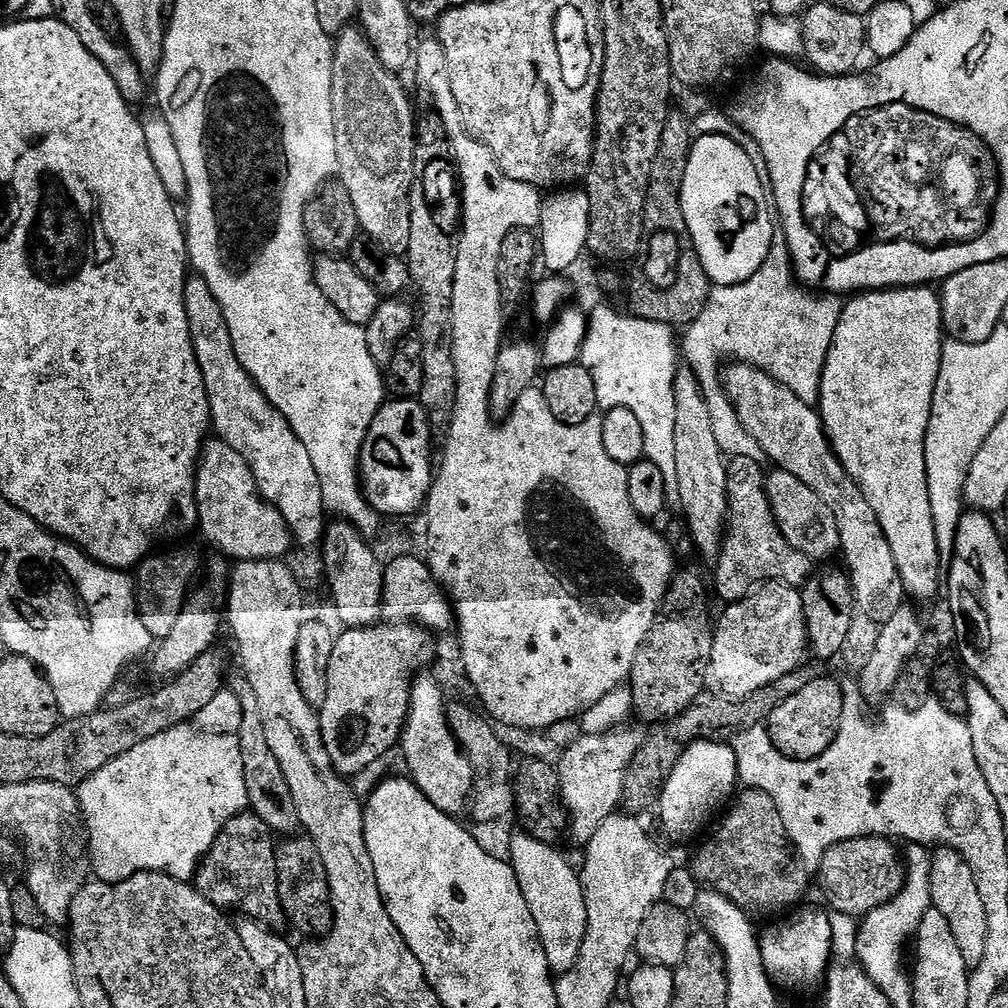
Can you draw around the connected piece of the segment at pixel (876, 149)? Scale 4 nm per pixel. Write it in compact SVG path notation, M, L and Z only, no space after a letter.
M885 103L883 107L870 109L862 114L862 118L855 119L851 123L850 138L854 142L856 180L859 180L863 202L866 202L866 208L875 217L879 233L887 240L913 240L915 244L928 240L928 244L936 244L936 240L974 240L986 231L996 201L1000 199L1000 168L996 165L996 156L991 148L987 147L980 137L974 135L971 128L962 124L951 124L948 120L905 104Z

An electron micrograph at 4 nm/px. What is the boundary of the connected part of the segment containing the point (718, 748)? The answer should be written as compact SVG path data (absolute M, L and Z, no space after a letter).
M694 740L685 747L660 791L660 824L674 839L688 840L698 835L711 822L712 815L716 811L719 813L733 799L737 788L735 747L718 740Z

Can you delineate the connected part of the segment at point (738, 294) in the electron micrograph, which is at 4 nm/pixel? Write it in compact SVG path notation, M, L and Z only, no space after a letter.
M777 238L772 241L770 246L770 254L766 254L766 262L762 262L762 266L758 270L756 277L751 276L746 278L746 282L738 282L734 286L716 286L711 289L706 306L702 310L702 314L698 314L698 318L694 318L694 322L687 325L685 336L682 336L682 356L686 359L687 367L691 368L692 372L698 378L700 382L700 388L704 391L704 397L706 402L710 406L710 422L714 422L714 438L718 438L718 446L720 451L724 453L725 457L731 458L734 456L754 456L759 457L761 455L760 446L758 442L754 440L751 434L748 433L742 426L742 422L738 418L738 414L734 410L734 406L730 402L730 398L724 392L724 385L722 383L722 367L720 363L723 360L727 362L739 362L742 364L752 364L755 368L760 368L764 372L768 372L777 380L780 384L784 384L790 391L798 396L803 402L811 404L813 406L819 405L820 391L822 390L822 374L824 373L824 367L828 361L828 355L830 354L830 346L834 342L834 334L838 330L838 322L842 318L842 310L844 309L845 301L836 294L820 294L824 296L811 296L809 289L805 285L801 284L796 278L796 270L792 267L792 255L788 249L788 242L783 238Z

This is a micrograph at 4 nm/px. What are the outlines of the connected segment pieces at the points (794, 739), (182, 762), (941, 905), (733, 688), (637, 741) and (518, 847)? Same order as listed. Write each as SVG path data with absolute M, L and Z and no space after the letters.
M821 674L810 686L798 690L766 722L774 746L783 756L791 760L813 760L818 758L834 742L842 723L844 713L844 689L841 681L831 680L828 674Z
M191 723L179 724L162 734L154 734L154 738L146 738L146 742L134 746L134 750L126 750L118 758L114 758L102 770L98 770L90 778L78 785L80 808L84 812L84 820L88 823L88 854L90 868L97 881L106 884L119 885L139 872L166 872L175 880L191 881L200 868L200 861L212 849L222 826L230 818L240 815L249 807L246 794L246 774L242 770L242 746L236 736L223 736L222 734L206 734L201 728Z
M941 847L932 857L930 870L930 894L932 906L943 914L958 941L958 950L966 958L966 966L971 970L982 962L986 951L986 909L978 894L978 882L974 882L974 870L966 863L966 858L958 850Z
M765 583L763 586L757 587L755 591L745 597L744 600L740 600L736 603L729 603L724 609L725 612L719 613L718 619L714 624L714 631L712 633L712 663L710 665L710 676L723 695L733 699L741 700L746 698L750 694L754 694L754 690L762 690L762 686L770 686L770 682L778 682L778 678L782 678L782 674L790 674L794 669L801 667L805 663L804 652L809 651L808 646L808 631L806 630L806 618L804 617L804 611L802 610L802 598L799 591L795 587L786 585L784 583Z
M621 726L611 732L581 735L567 748L563 749L561 760L558 760L560 773L560 793L568 811L571 839L576 839L580 846L586 846L594 834L598 834L598 826L606 822L606 818L617 815L624 799L626 774L630 770L630 762L644 745L646 736L636 728Z
M523 830L517 832L506 853L507 859L518 878L522 898L526 898L526 906L530 906L542 950L546 950L549 970L554 974L569 972L574 970L574 962L578 962L588 925L586 898L579 871L575 867L572 869L571 862L559 852L559 847L542 842Z

